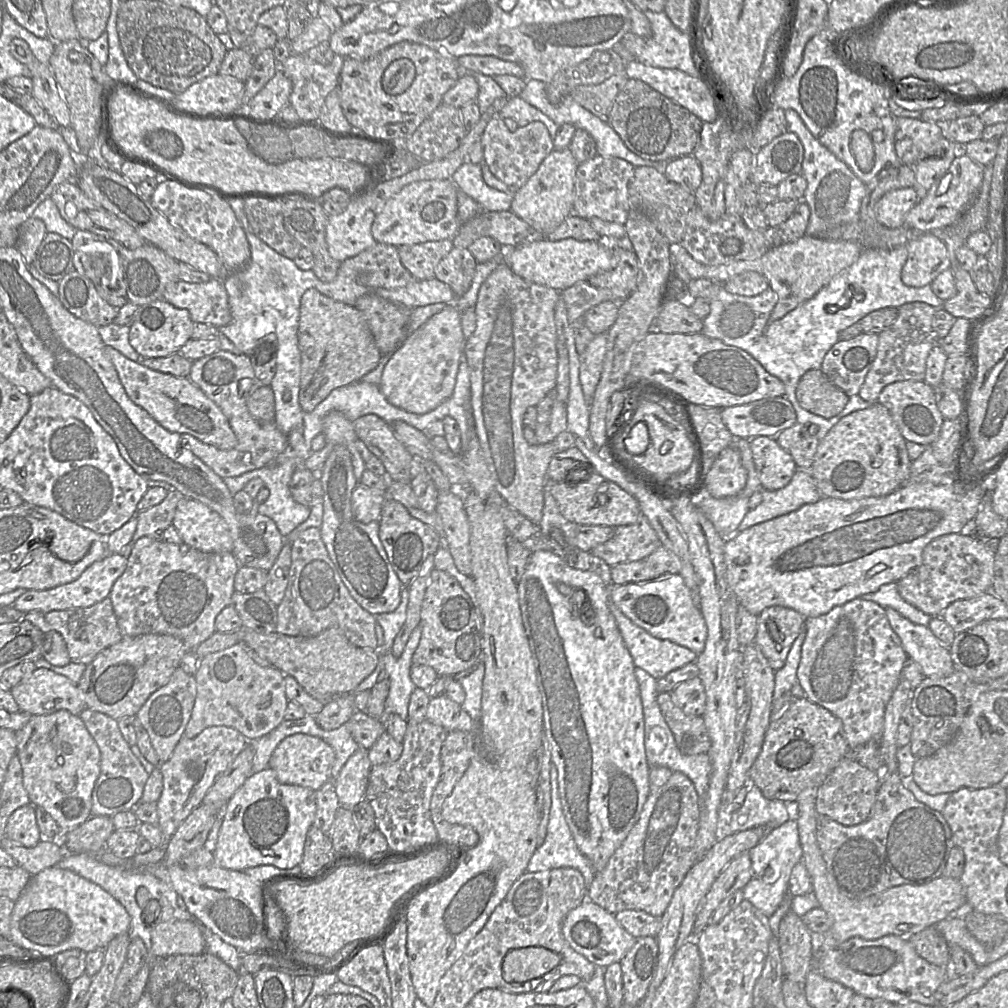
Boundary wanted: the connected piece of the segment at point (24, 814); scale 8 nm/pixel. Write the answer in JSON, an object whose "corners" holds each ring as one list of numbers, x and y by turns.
{"corners":[[32,804,20,807,10,815,5,836,24,847,34,847,42,840]]}

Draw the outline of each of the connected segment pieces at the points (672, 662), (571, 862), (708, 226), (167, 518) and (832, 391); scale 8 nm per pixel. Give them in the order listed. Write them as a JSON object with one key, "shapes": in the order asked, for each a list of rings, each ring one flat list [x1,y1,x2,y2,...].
{"shapes":[[[612,583,607,586,608,607,615,617,635,667,645,670,657,680,697,660,697,654,689,648,670,640,654,637,627,618,610,598,609,588,611,586,613,586]],[[550,765,550,785,551,785,551,808,547,835,544,842,539,845,532,855,527,865,527,872,539,872,554,868,575,868,581,872,584,877,586,886,589,886,595,876,595,871,589,860,578,849,570,828,565,819,558,788,558,772,553,765]],[[802,200,793,215,785,222,775,227,769,226,763,231,755,231,749,229,742,218,726,213,720,219,711,221,695,205,686,218,685,231,680,244,694,260,708,266,729,264,741,260,755,260,774,247,796,241,806,235,809,219,809,205]],[[171,489,161,503,137,512,137,528,133,538,119,554,128,558,135,543,142,537,162,539,163,531,172,525,177,505,183,498,185,497,179,491]],[[820,368,810,369,801,376,795,395,802,408,823,418,839,414,849,400]]]}

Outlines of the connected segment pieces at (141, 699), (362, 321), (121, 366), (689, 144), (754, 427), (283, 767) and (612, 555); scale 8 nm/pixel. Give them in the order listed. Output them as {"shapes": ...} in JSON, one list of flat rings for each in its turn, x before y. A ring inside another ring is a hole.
{"shapes":[[[144,634,122,638,101,651,87,665,78,688,86,708,120,720,136,714,156,690,164,686,188,652,178,638,164,634]],[[317,289,304,292,300,301,298,341,301,351,299,403,307,413,313,411,332,390,360,381,381,358,364,315,353,305,329,298]],[[106,346,105,351,113,363,128,397,149,413,163,428,179,434,190,434,205,444,220,450,230,450,237,438,221,409,189,378,179,378,152,370,125,357,116,349]],[[630,78,618,93,606,121,630,151,653,162,671,161,692,155,699,143,703,124,703,121,688,109,654,90,645,82]],[[784,396,764,398,721,409,721,417,734,438,776,437,796,423,796,412]],[[294,734,286,737,276,747,270,758,269,767,275,771,280,783,298,785,316,792,326,782,332,781,334,761,333,748,321,738,306,734]],[[640,514,636,523,615,527,613,537,590,552,612,567,644,559,661,546,657,533,647,518]]]}

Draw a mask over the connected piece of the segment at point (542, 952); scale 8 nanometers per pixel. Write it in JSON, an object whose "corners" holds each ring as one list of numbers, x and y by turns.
{"corners":[[540,946,512,949,503,959,502,977,509,983,524,983,545,975,559,960,555,952]]}

